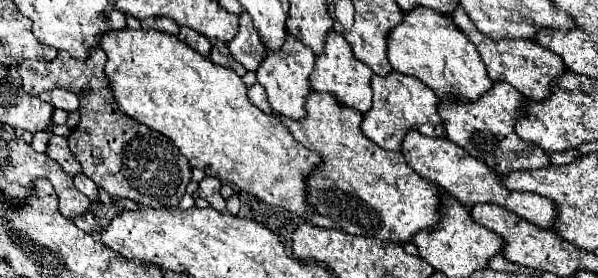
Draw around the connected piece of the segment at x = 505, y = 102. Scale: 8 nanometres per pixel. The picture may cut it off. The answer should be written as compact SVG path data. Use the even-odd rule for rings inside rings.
M504 81L492 83L492 89L486 91L480 99L476 101L456 101L454 97L446 97L444 101L438 101L438 115L444 121L444 135L466 149L472 157L478 161L486 163L492 167L498 175L506 175L512 171L522 171L522 169L538 169L550 165L546 153L538 149L536 145L524 143L516 133L514 133L514 119L522 113L522 103L524 97L518 93L512 85Z

